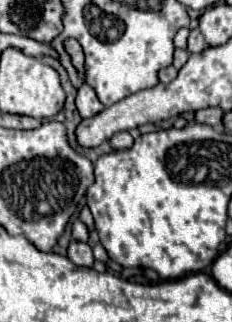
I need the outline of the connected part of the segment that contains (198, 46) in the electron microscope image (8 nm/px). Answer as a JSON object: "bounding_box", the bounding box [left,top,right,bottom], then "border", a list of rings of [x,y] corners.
{"bounding_box":[187,29,207,53],"border":[[[193,29],[193,31],[191,31],[191,35],[189,35],[187,51],[189,51],[189,53],[201,53],[205,47],[207,47],[207,43],[205,43],[205,39],[203,39],[201,31],[199,31],[199,29]]]}

